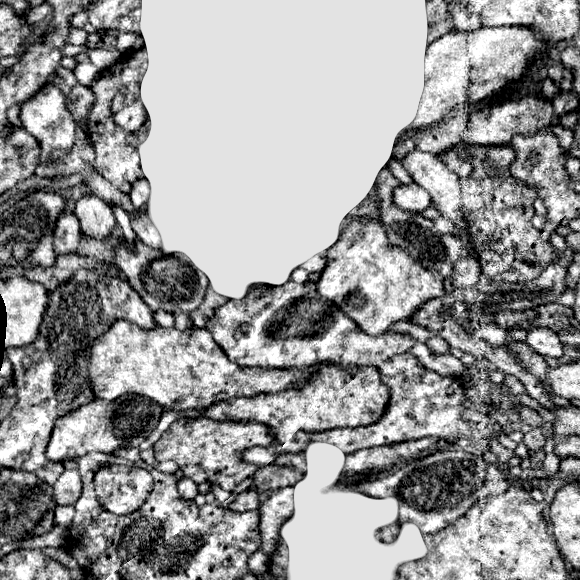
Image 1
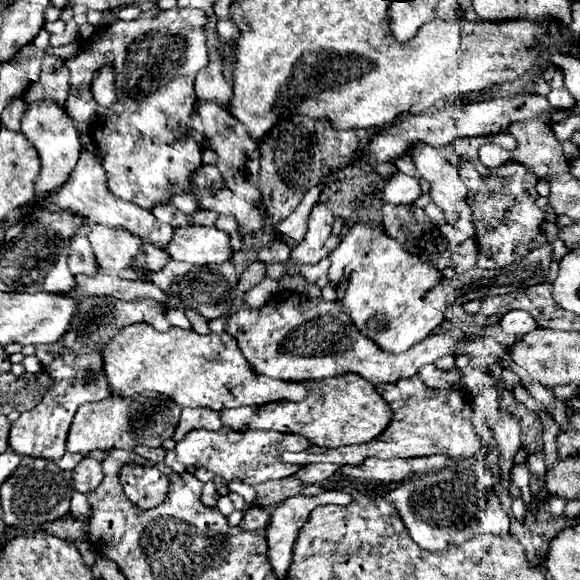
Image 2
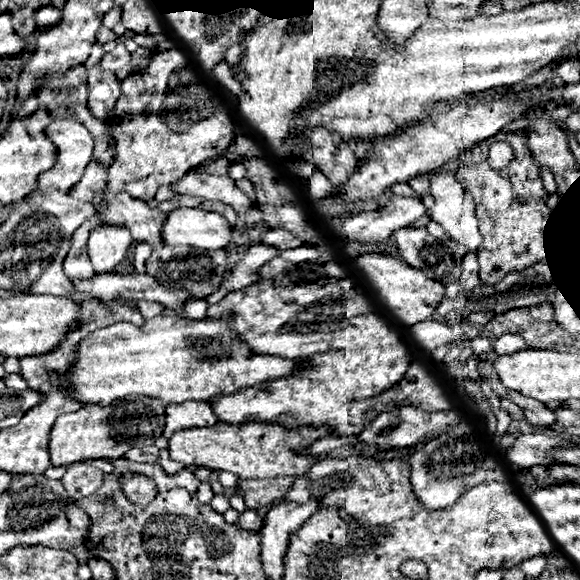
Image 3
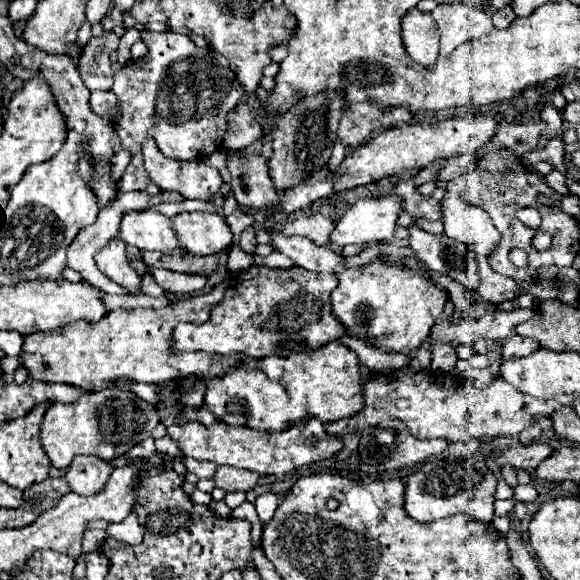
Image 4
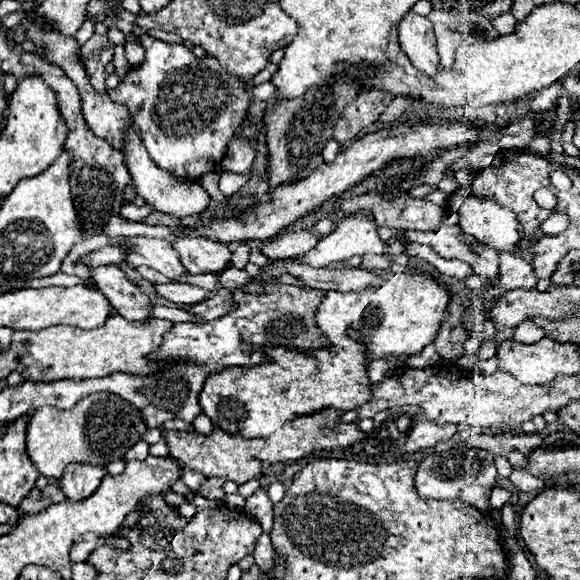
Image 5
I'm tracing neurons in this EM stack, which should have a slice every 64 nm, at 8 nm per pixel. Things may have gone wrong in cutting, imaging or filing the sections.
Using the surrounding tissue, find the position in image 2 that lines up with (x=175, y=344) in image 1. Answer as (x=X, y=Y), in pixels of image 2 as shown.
(x=197, y=346)

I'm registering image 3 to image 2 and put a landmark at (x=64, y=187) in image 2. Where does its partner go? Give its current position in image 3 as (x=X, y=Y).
(x=73, y=179)

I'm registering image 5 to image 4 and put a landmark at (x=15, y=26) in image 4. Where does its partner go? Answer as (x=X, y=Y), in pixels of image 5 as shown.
(x=12, y=33)

